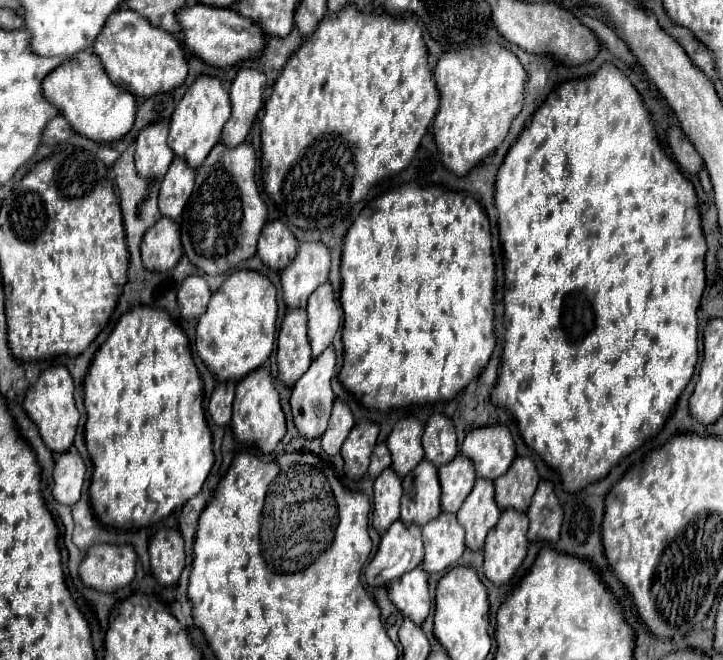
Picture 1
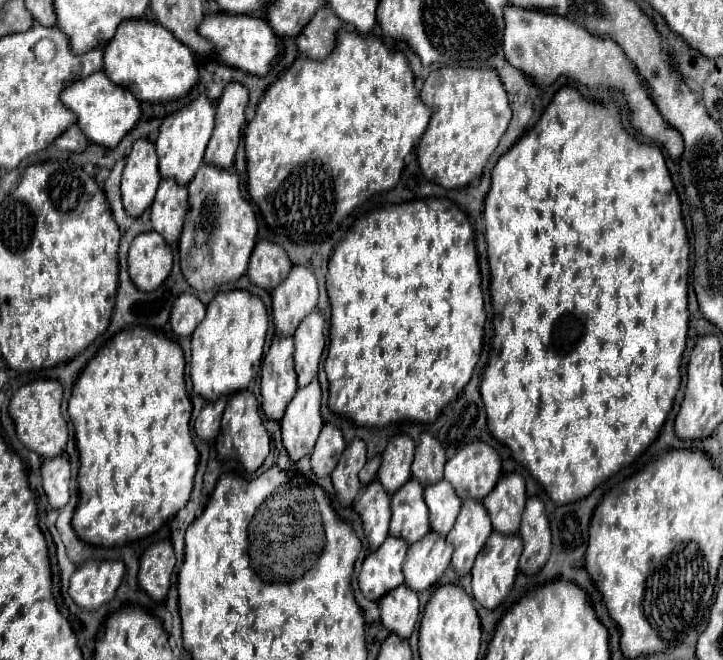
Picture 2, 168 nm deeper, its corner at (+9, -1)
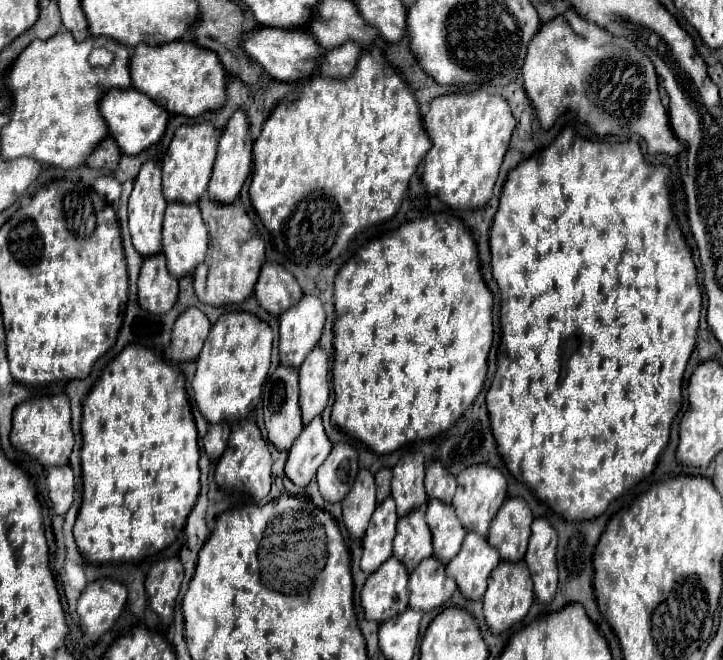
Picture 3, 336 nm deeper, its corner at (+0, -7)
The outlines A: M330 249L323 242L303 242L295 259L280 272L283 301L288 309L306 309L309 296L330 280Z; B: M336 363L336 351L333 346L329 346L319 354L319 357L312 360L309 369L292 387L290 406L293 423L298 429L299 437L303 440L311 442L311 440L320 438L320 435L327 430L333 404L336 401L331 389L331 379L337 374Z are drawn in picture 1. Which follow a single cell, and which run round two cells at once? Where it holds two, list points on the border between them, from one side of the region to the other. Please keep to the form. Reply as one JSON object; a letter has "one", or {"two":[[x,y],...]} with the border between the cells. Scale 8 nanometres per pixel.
{"A":"one","B":"one"}

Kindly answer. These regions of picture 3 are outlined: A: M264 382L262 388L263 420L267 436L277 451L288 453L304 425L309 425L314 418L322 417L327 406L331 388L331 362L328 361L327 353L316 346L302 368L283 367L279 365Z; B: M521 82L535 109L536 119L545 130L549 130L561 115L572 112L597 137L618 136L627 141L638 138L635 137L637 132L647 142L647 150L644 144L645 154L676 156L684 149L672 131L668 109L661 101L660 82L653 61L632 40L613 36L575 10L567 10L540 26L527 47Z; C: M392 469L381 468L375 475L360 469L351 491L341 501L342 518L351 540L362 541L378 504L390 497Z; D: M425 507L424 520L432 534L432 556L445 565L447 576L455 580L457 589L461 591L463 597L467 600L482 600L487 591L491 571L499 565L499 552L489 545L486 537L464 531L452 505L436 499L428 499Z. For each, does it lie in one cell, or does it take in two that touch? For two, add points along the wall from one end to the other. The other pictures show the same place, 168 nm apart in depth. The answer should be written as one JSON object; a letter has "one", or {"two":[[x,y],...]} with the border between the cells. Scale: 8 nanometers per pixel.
{"A":{"two":[[297,370],[299,386],[298,406],[301,421],[304,424]]},"B":"one","C":{"two":[[374,475],[375,500],[378,503]]},"D":{"two":[[466,531],[459,551],[445,565]]}}

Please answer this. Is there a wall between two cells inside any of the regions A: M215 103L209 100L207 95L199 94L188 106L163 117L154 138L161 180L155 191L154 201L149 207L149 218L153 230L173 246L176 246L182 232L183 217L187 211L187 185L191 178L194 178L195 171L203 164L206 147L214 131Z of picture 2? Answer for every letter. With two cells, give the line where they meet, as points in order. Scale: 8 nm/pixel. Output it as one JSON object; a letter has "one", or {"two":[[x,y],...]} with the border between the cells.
{"A":{"two":[[161,178],[173,177],[186,185]]}}

